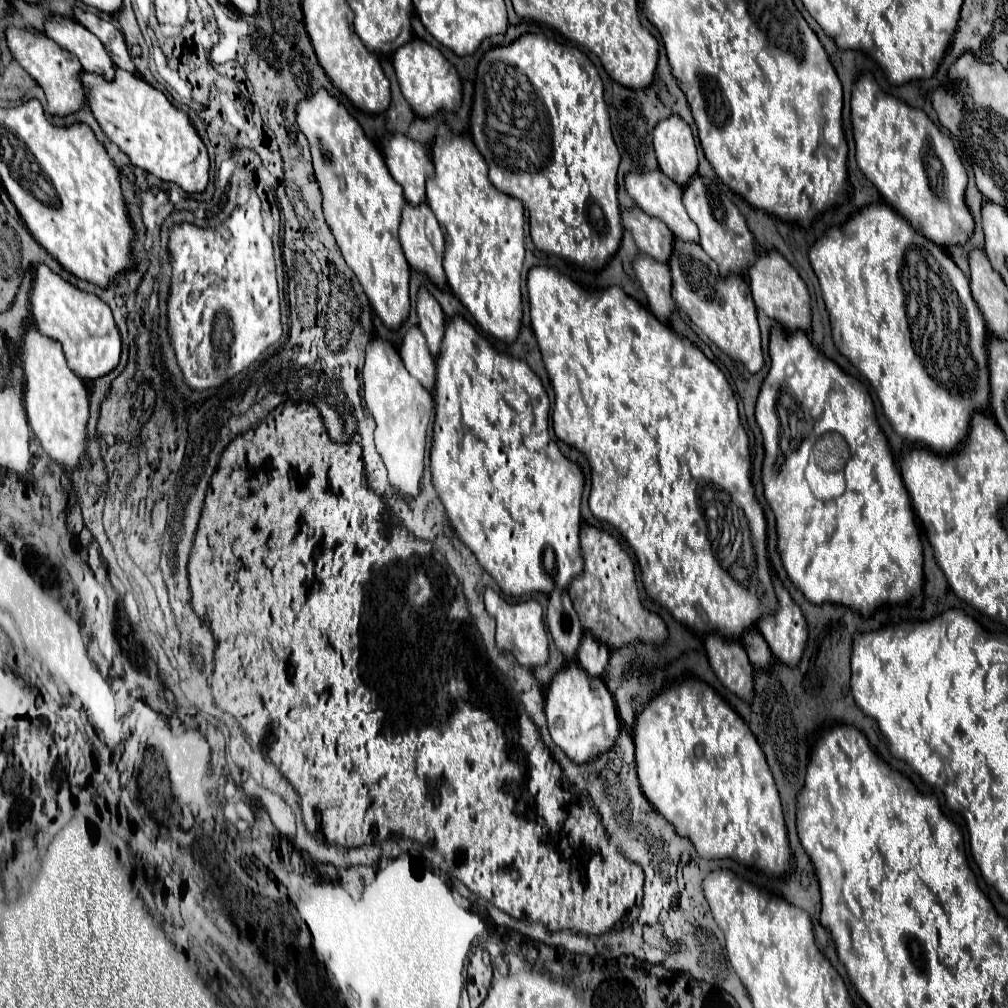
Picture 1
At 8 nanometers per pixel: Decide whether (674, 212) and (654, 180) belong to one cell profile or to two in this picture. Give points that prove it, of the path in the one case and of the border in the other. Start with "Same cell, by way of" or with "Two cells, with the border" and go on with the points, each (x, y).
Same cell, by way of (668, 201)

